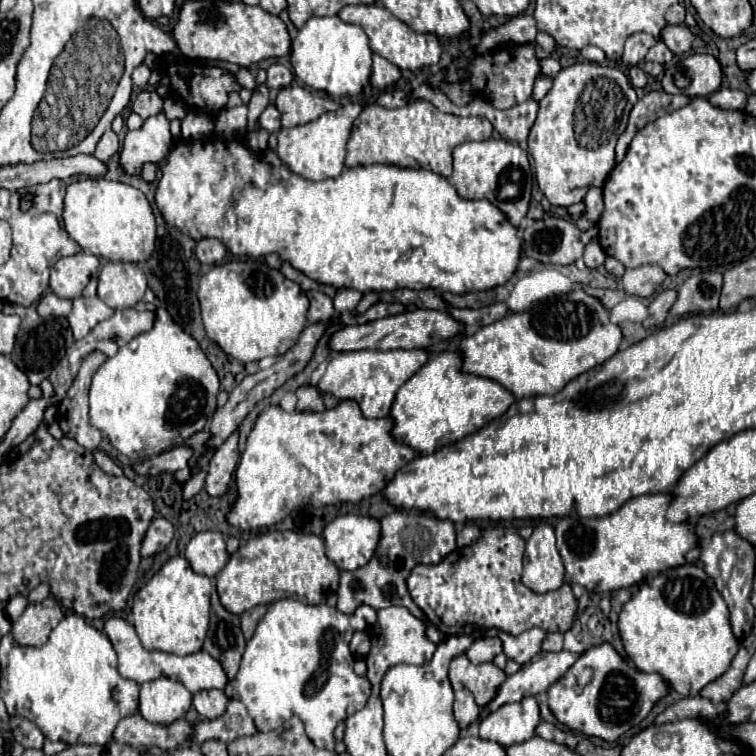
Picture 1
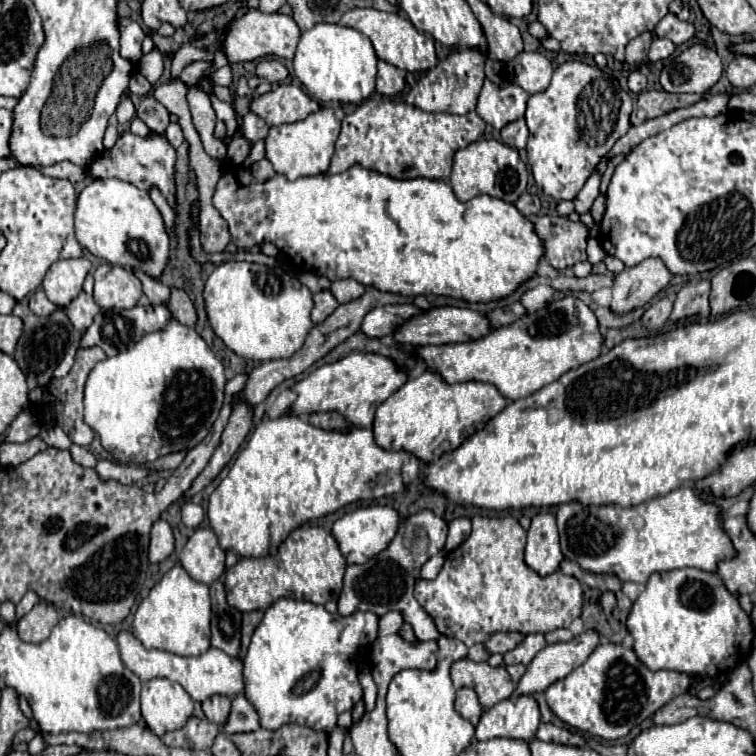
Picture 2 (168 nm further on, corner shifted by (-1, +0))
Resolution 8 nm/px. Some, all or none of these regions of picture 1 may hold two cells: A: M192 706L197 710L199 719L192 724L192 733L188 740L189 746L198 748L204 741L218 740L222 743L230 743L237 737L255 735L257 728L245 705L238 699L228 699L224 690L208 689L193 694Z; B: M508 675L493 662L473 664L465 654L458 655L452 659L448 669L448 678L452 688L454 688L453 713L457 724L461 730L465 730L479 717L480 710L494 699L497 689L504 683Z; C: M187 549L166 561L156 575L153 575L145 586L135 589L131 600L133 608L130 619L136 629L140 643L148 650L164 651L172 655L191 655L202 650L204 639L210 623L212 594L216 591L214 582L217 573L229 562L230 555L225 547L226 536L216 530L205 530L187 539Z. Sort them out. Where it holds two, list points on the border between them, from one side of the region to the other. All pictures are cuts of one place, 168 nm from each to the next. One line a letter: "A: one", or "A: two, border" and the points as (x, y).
A: two, border (229, 700), (224, 710), (218, 716), (199, 719)
B: two, border (454, 690), (458, 687), (466, 688), (481, 708)
C: two, border (182, 552), (182, 555), (194, 570), (212, 578)

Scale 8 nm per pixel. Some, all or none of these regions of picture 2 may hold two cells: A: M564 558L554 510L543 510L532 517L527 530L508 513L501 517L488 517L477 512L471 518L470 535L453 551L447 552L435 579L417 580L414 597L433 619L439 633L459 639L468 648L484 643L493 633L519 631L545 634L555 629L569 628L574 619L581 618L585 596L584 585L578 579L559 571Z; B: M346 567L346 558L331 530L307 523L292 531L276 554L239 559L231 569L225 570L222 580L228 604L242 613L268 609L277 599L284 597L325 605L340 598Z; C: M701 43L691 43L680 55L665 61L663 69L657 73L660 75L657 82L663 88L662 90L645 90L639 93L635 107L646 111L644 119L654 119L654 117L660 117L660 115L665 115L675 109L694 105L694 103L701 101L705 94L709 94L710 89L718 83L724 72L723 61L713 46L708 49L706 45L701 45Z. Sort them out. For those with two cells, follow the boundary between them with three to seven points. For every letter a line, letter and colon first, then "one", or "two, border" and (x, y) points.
A: two, border (527, 530), (524, 561), (539, 574), (545, 575), (558, 570)
B: one
C: two, border (662, 90), (675, 93), (693, 92), (699, 93), (702, 96)

